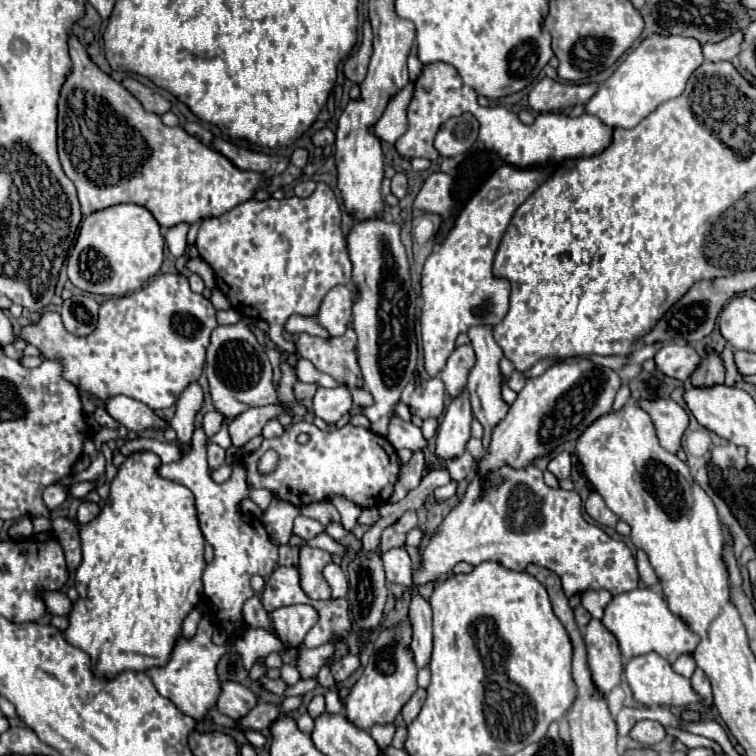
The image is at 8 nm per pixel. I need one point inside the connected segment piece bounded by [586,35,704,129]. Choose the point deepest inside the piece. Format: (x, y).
(657, 70)

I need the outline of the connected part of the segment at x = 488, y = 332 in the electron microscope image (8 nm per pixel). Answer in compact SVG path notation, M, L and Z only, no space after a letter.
M474 325L468 329L468 337L470 337L470 345L476 353L476 365L472 367L472 371L468 375L468 393L470 393L470 401L472 401L472 413L484 425L482 443L484 443L484 447L488 447L492 427L496 425L496 421L504 419L504 415L508 413L508 405L500 397L500 359L504 357L504 351L492 337L492 325Z

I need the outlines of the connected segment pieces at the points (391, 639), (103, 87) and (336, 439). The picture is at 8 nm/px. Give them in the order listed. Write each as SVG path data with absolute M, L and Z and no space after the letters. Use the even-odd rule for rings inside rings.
M400 621L384 631L378 633L374 641L374 649L368 657L368 663L360 675L360 679L352 687L352 695L348 695L348 703L344 705L348 719L360 727L370 729L376 723L392 723L394 717L400 713L404 703L416 693L416 663L414 653L410 649L412 641L412 623Z
M70 37L68 45L72 73L66 79L58 101L58 153L64 173L78 189L84 217L118 203L134 203L150 209L162 229L170 229L178 223L192 225L200 219L220 217L236 205L250 201L258 189L270 185L270 177L264 173L240 171L224 155L202 145L182 127L166 127L156 113L144 111L142 103L126 91L122 83L102 73L90 61L86 47L76 37Z
M308 421L294 423L284 431L284 435L276 439L264 439L256 451L242 455L240 463L246 469L248 487L270 489L276 497L296 507L328 501L334 495L346 497L348 501L356 503L362 509L380 507L388 503L400 473L400 461L398 461L396 449L388 443L386 437L380 437L370 429L354 427L354 425L344 425L342 429L326 433ZM298 433L308 433L312 439L312 445L300 445L296 441ZM268 449L278 451L280 463L274 473L260 475L256 471L256 463L262 457L262 453Z

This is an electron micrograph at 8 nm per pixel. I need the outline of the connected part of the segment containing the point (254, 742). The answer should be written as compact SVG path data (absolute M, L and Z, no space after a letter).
M242 727L244 729L244 737L248 739L248 743L252 745L252 747L264 747L264 743L267 742L267 738L260 733L260 731L254 731L254 729L246 729L246 727Z

